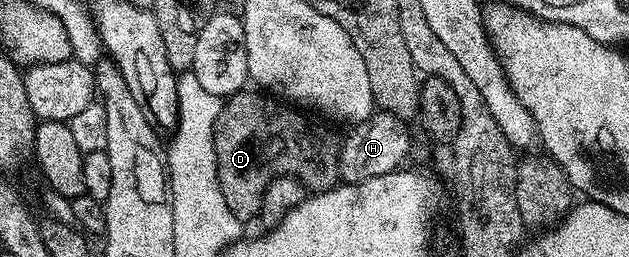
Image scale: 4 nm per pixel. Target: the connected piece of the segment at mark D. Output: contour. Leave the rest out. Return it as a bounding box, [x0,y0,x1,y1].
[214,91,342,222]

